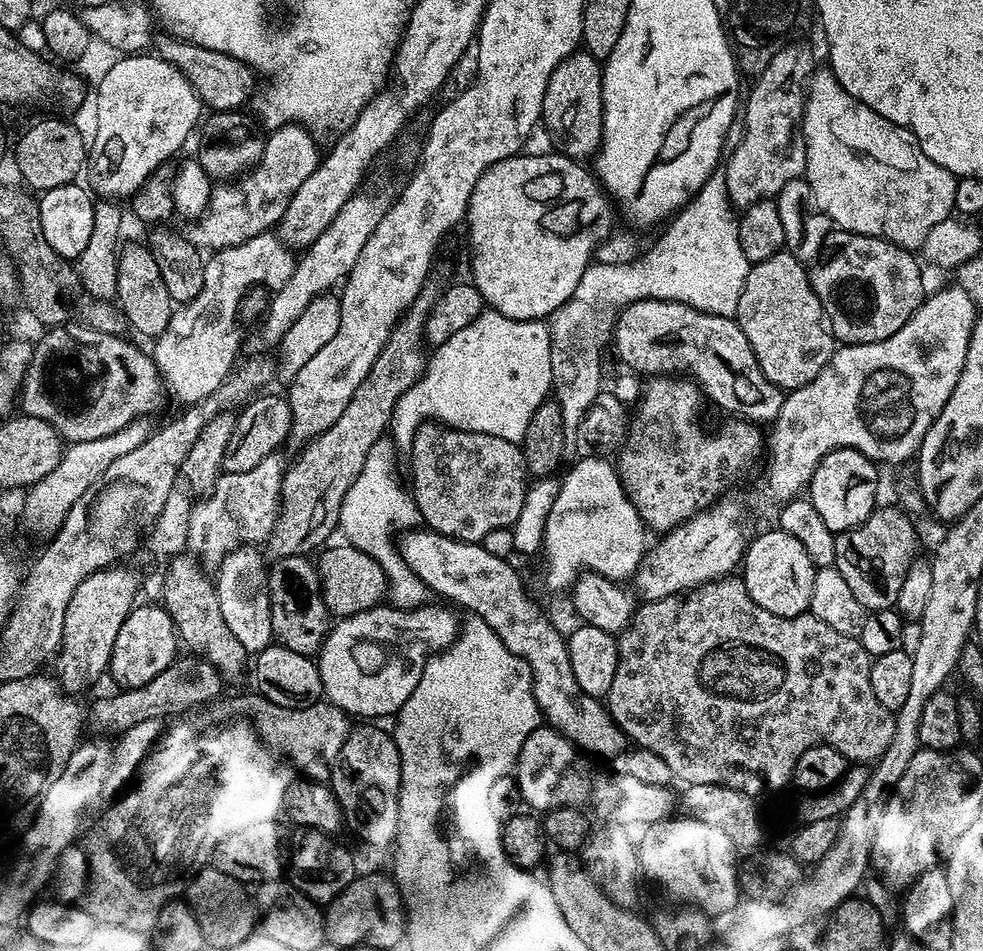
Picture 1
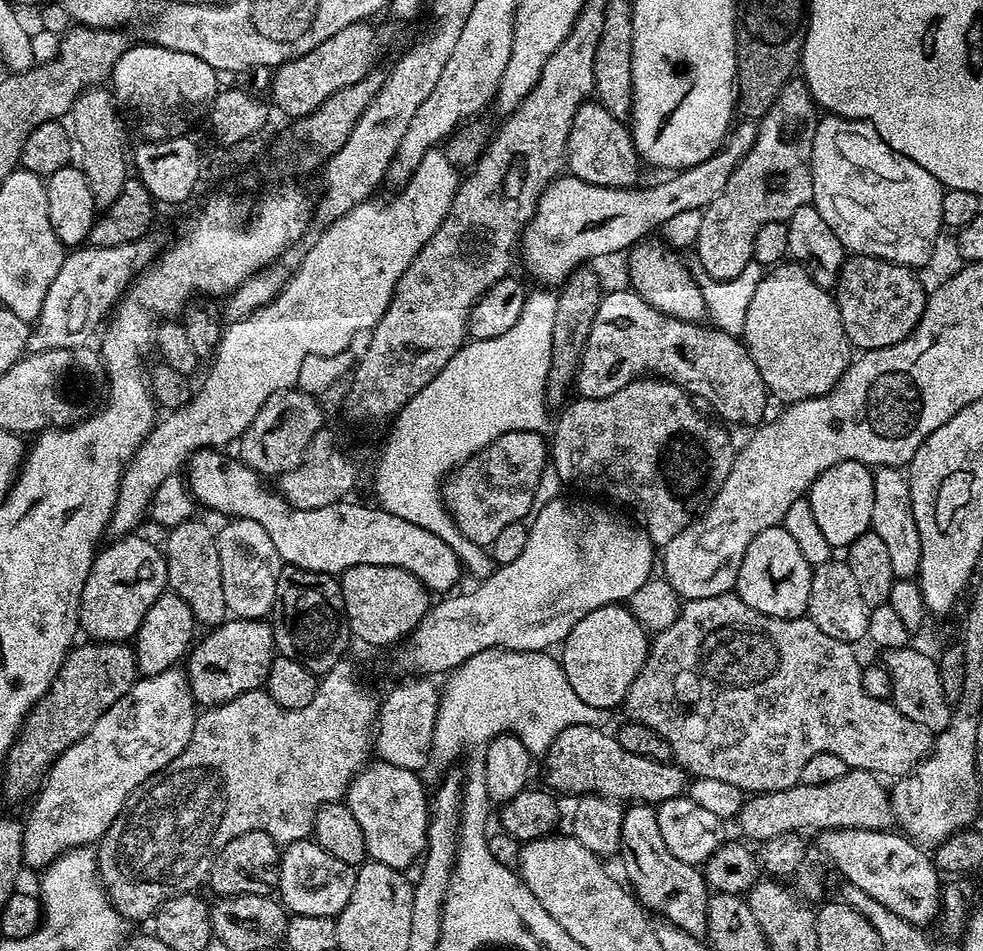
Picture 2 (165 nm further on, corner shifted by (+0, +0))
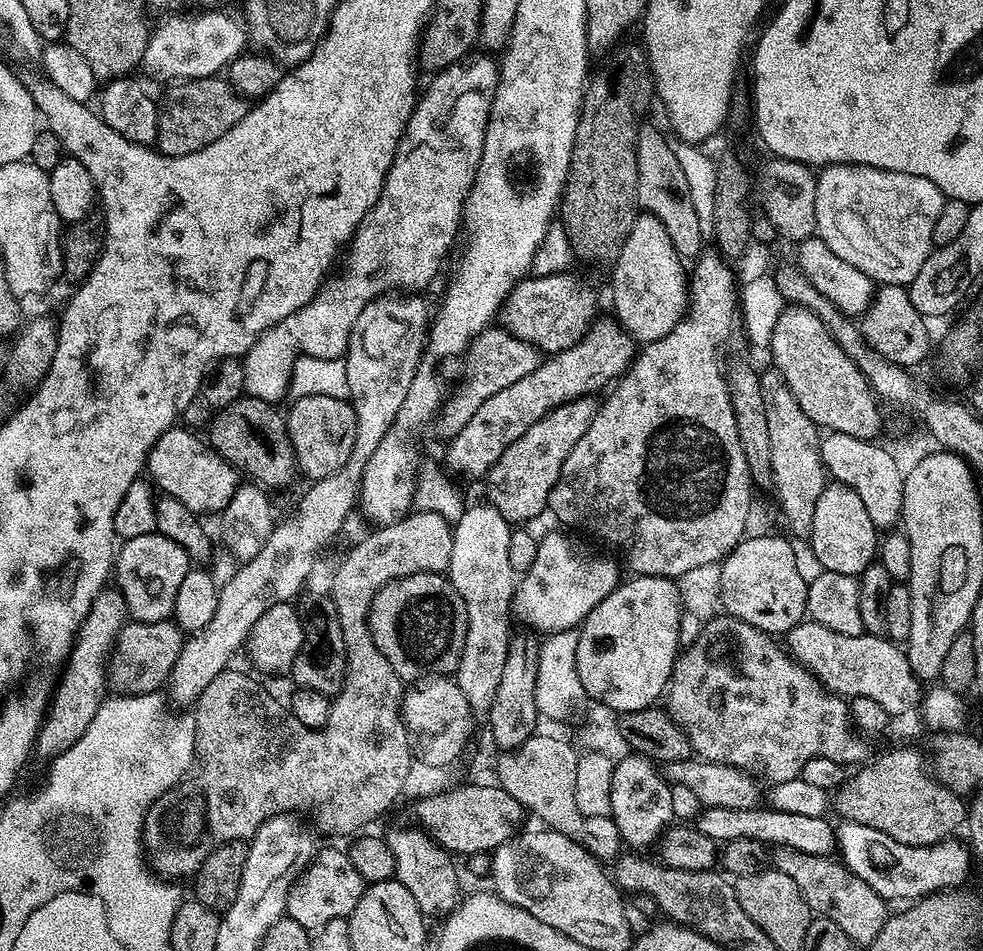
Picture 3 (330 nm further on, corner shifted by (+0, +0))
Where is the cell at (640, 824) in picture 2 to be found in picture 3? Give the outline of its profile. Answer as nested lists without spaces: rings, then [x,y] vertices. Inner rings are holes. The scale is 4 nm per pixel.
[[[629,754],[616,761],[614,782],[610,782],[610,810],[612,821],[618,826],[618,834],[632,850],[648,850],[664,835],[666,826],[673,823],[670,794],[672,784],[662,775],[661,769],[647,756]]]

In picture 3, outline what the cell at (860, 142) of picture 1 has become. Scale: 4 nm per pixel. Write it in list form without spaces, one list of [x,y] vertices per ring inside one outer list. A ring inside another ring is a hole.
[[[830,164],[819,169],[816,177],[816,232],[850,266],[858,266],[877,285],[914,282],[922,264],[934,249],[934,222],[942,210],[945,195],[930,178],[914,174],[887,172],[865,164]]]

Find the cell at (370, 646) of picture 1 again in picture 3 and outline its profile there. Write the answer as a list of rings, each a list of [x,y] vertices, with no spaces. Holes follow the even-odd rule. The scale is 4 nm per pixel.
[[[560,532],[539,537],[534,566],[519,577],[512,593],[511,611],[515,619],[517,616],[524,623],[521,625],[542,632],[540,634],[575,629],[583,624],[590,610],[594,610],[594,606],[611,594],[622,580],[622,568],[617,561],[616,565],[608,556],[579,548],[570,537],[563,536],[568,534]]]

